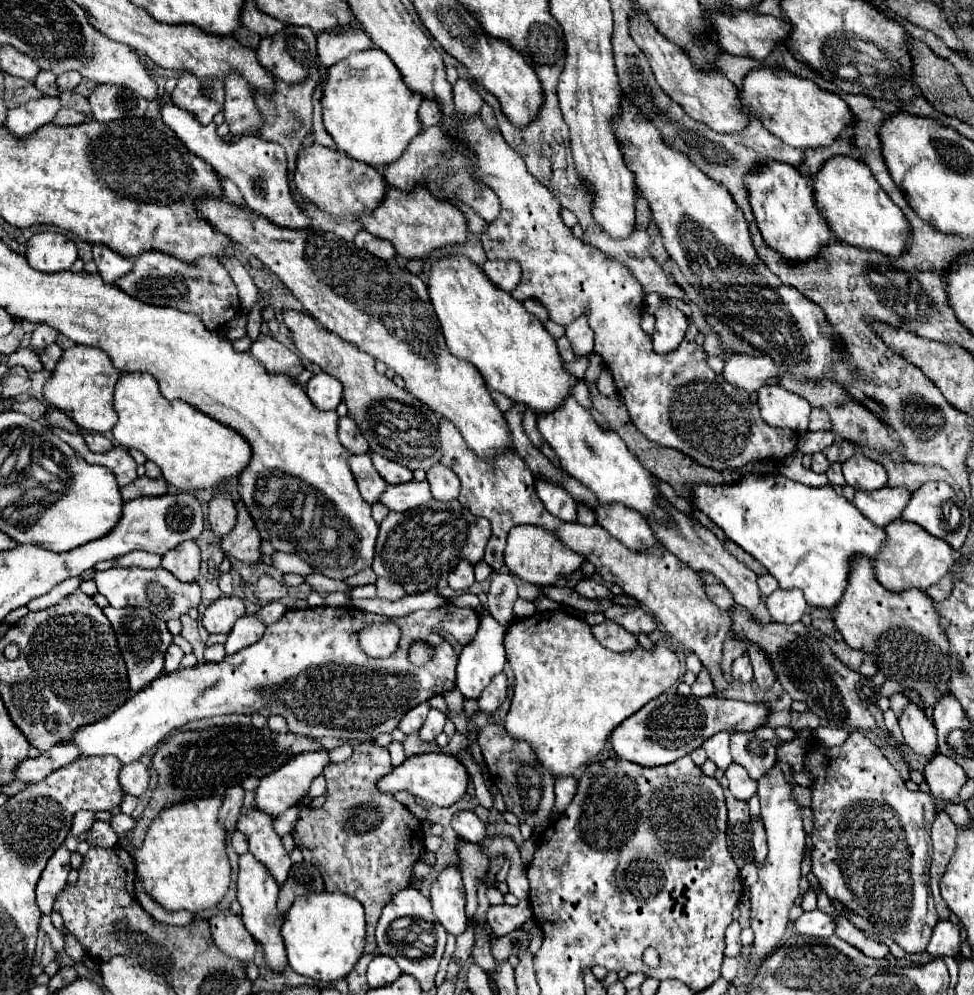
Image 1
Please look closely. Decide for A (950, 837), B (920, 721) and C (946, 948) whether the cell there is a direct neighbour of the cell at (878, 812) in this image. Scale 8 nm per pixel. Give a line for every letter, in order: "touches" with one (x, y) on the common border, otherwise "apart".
A: touches (929, 867)
B: apart
C: touches (931, 935)

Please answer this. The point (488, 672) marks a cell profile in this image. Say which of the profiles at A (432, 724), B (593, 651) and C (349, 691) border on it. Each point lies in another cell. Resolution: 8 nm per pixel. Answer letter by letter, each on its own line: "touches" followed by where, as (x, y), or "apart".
A: apart
B: touches (503, 644)
C: touches (475, 633)

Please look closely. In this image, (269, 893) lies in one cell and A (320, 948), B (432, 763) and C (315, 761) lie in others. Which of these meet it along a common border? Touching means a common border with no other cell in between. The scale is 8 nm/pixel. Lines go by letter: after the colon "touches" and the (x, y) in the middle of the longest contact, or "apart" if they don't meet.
A: touches (283, 941)
B: apart
C: apart

